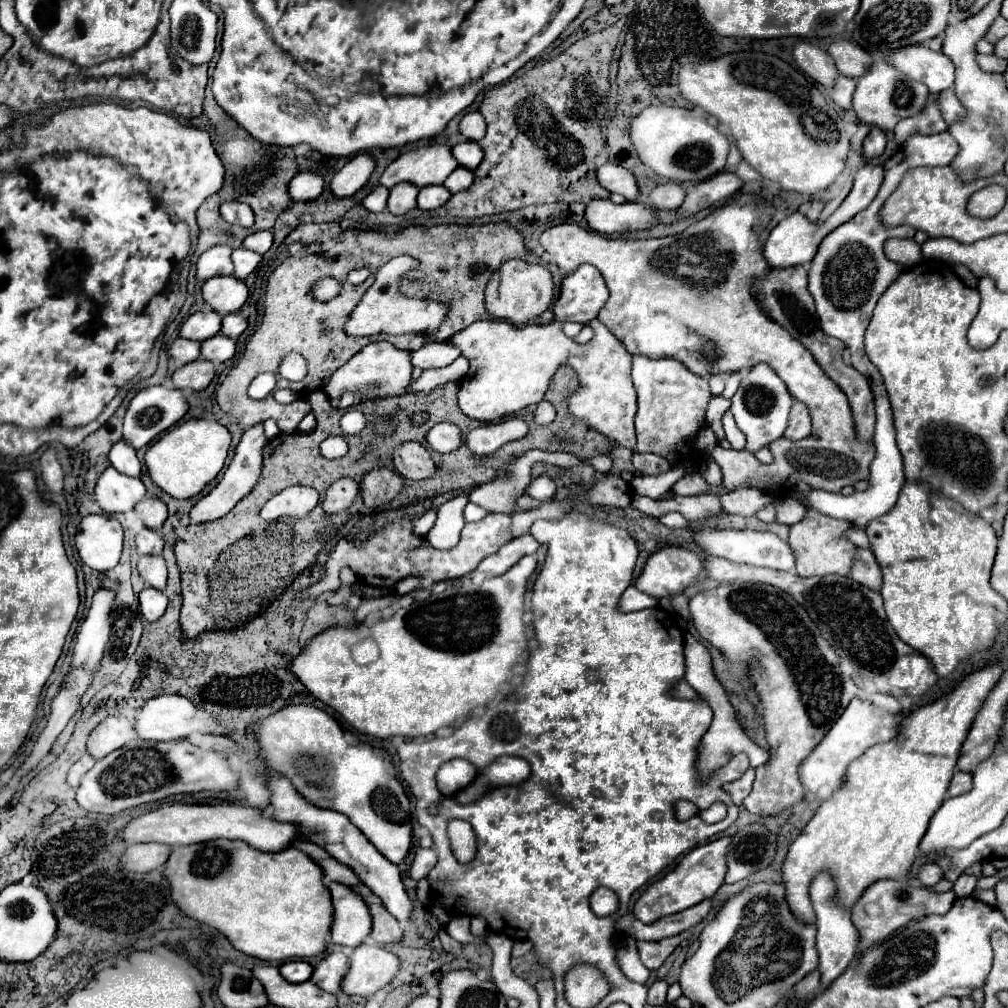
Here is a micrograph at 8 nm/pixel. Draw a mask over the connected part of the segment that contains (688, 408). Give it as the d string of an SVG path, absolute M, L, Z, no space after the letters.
M633 356L633 384L637 390L637 402L639 410L635 416L635 428L637 428L637 448L635 452L653 452L661 454L671 460L671 464L677 464L681 458L697 458L699 454L693 448L695 434L705 426L705 410L707 402L711 398L709 384L705 378L693 374L687 370L685 364L673 358L645 358L645 356Z

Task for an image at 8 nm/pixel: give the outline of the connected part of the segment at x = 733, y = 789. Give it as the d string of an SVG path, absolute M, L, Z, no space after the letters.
M749 768L749 770L745 772L745 776L743 776L743 778L739 778L739 780L735 780L735 782L731 782L729 786L725 786L725 790L729 790L729 794L731 794L731 798L733 798L733 802L735 802L735 804L741 804L741 802L745 800L745 796L751 792L753 780L755 780L755 770L753 770L753 768Z

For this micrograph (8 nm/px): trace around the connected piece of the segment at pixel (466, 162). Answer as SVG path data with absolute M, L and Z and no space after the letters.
M461 142L451 148L451 154L459 162L459 166L467 170L475 170L483 158L483 150L479 148L477 142Z

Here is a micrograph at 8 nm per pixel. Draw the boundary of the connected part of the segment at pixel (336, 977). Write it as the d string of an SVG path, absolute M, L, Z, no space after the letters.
M339 950L327 954L319 966L315 966L313 970L313 976L311 976L311 982L321 986L323 990L327 992L339 992L341 988L341 978L345 974L345 966L347 966L347 956Z

